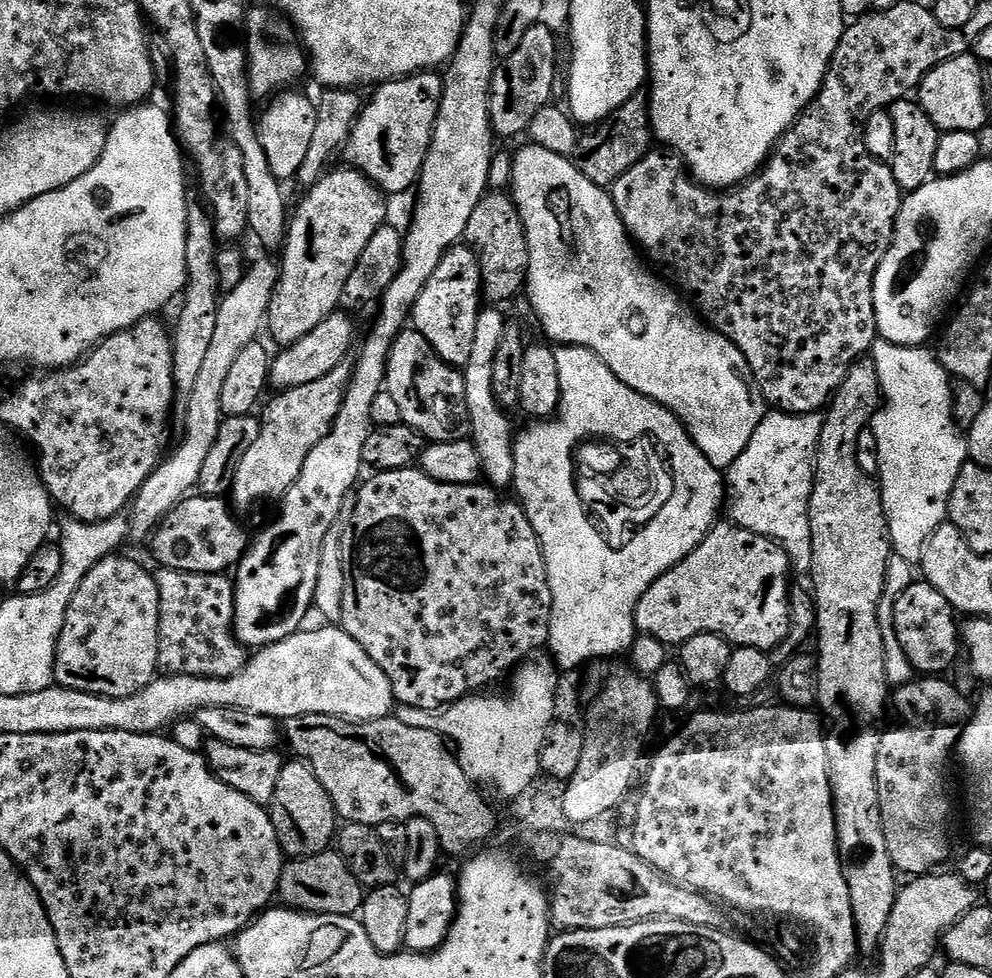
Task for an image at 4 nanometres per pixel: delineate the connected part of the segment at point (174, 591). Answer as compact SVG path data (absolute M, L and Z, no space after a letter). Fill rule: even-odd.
M160 568L155 578L160 603L160 668L170 676L230 678L241 672L248 665L250 652L240 643L232 626L236 609L235 583L219 572L190 574L169 568Z

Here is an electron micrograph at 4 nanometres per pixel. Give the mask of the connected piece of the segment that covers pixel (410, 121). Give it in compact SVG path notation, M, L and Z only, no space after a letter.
M436 70L417 72L415 76L404 76L401 80L389 80L373 92L376 93L372 101L361 107L360 119L344 143L342 156L389 197L411 193L417 187L436 129L440 98L444 95L441 73Z

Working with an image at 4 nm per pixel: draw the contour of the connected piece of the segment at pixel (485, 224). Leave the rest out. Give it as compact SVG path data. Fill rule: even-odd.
M489 191L484 195L470 217L470 226L466 226L464 231L464 240L478 258L485 301L504 306L507 300L512 300L519 292L521 295L525 291L530 266L530 246L520 212L507 191Z

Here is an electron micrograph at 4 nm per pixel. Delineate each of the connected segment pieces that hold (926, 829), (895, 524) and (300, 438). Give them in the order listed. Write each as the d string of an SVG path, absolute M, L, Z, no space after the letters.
M924 674L921 675L919 678L913 678L913 680L909 682L909 684L899 685L899 687L897 687L895 691L891 693L890 696L891 711L893 713L896 711L896 725L894 725L893 728L891 728L891 726L885 727L880 733L880 745L878 746L878 770L876 771L876 777L878 778L878 802L880 803L880 809L882 810L882 830L886 834L886 850L890 850L890 858L892 859L892 865L896 868L897 873L904 875L905 872L905 874L908 875L908 878L926 876L935 873L937 869L939 869L936 867L938 867L939 864L942 863L943 860L946 859L947 856L950 855L952 852L952 800L950 797L948 797L948 767L950 767L951 764L954 764L954 753L957 751L960 742L960 736L964 732L964 728L968 724L968 721L971 717L974 704L971 699L968 701L967 698L964 697L963 694L960 693L959 690L951 684L950 681L944 679L948 678L941 678L940 676L930 676Z
M877 338L870 353L870 359L876 364L882 393L880 410L870 425L874 438L878 438L880 497L884 500L893 553L911 562L919 561L924 552L924 543L932 537L934 530L938 530L940 524L947 521L954 482L958 482L962 466L970 460L965 433L952 417L950 393L953 381L941 366L937 353L928 350L924 346L898 346L889 340Z
M351 363L339 364L326 374L326 378L306 382L306 386L277 391L276 397L263 405L264 416L259 417L258 439L251 444L250 450L246 450L234 474L230 500L237 509L252 508L263 500L279 501L288 493L290 486L294 486L298 474L302 474L306 454L314 450L322 438L326 438L333 420L338 418L348 385L352 383L353 369Z

